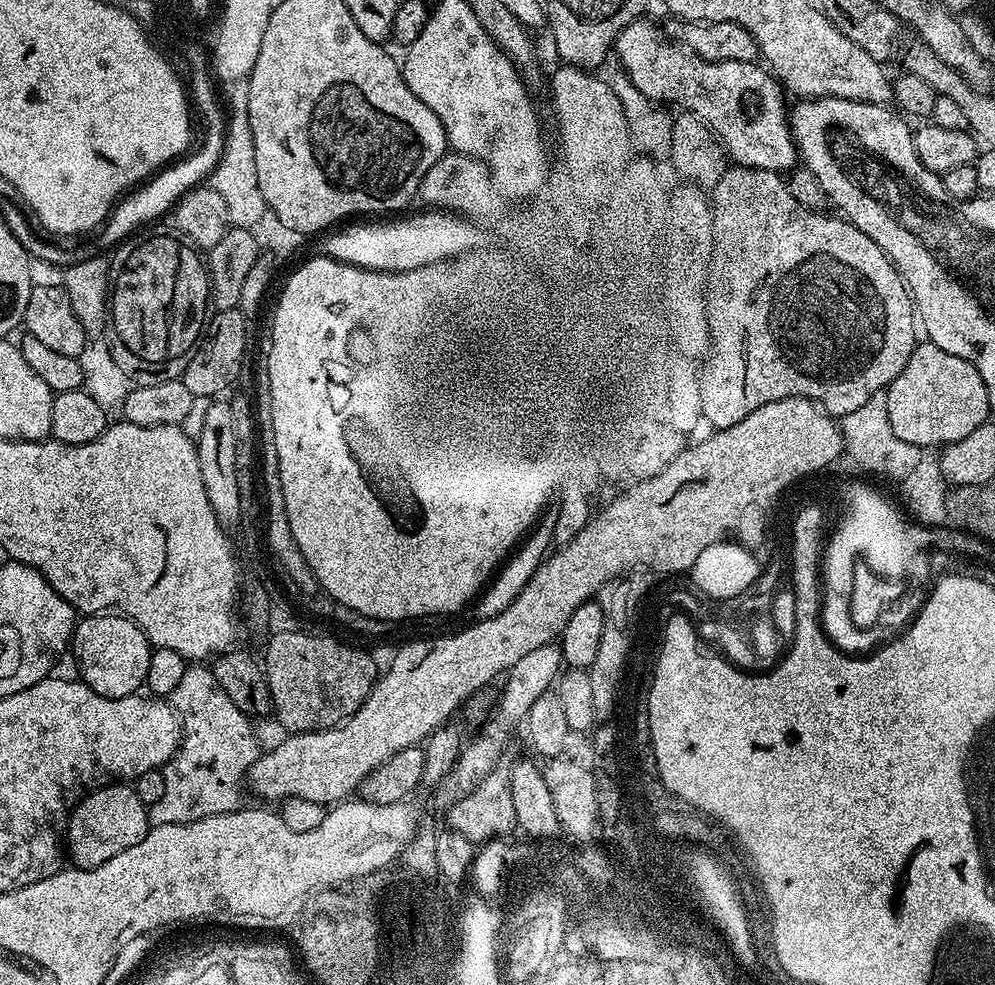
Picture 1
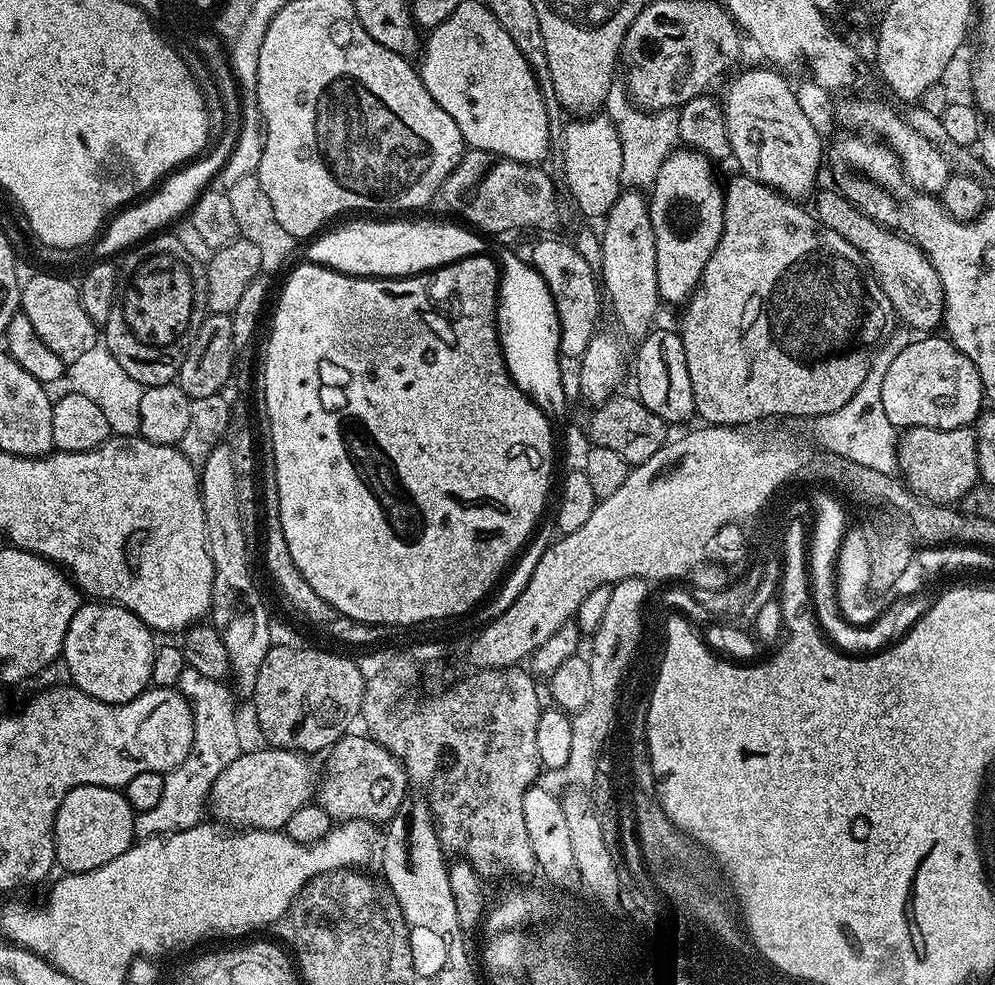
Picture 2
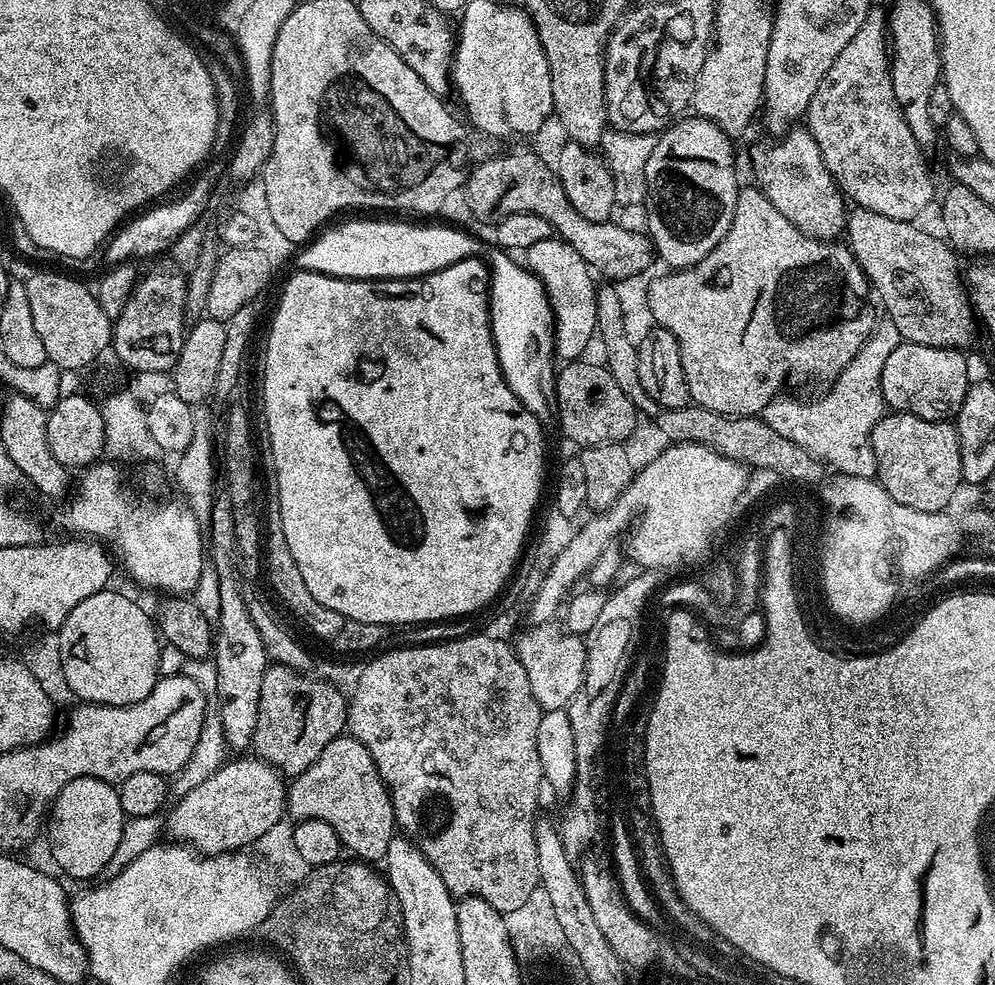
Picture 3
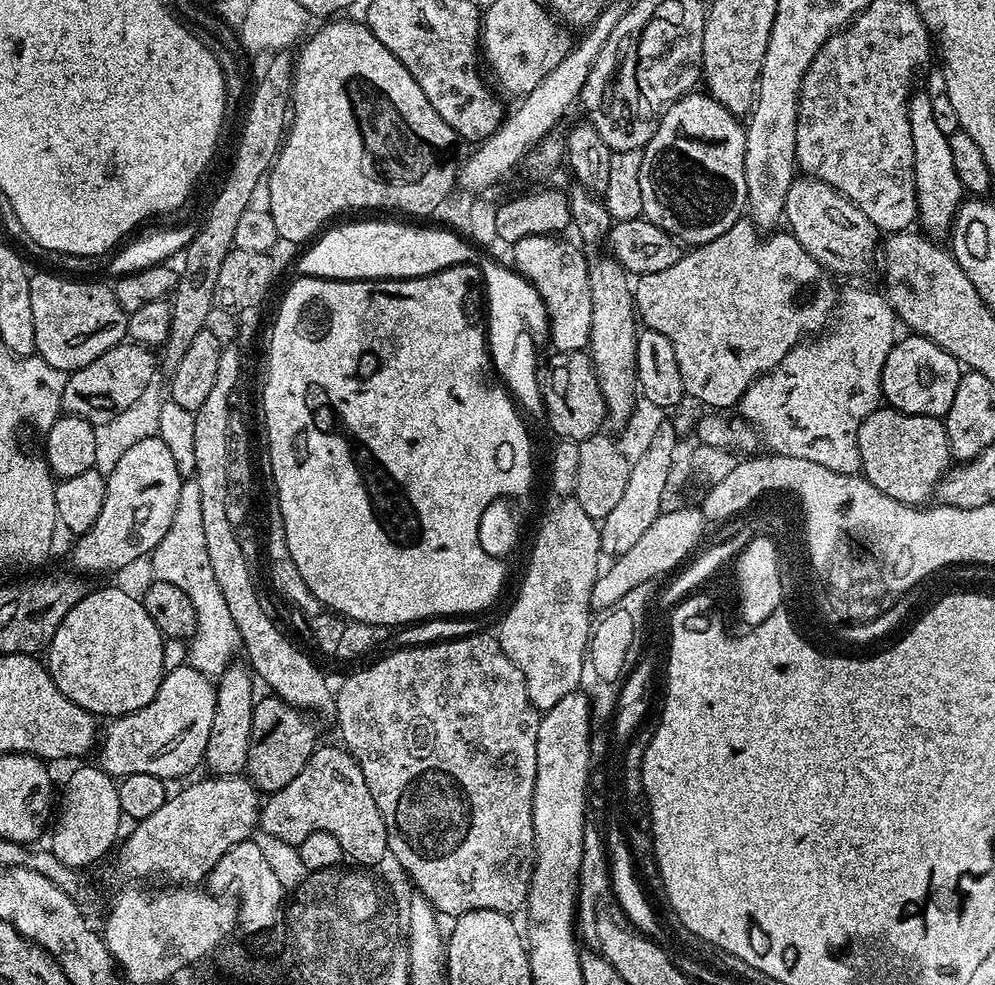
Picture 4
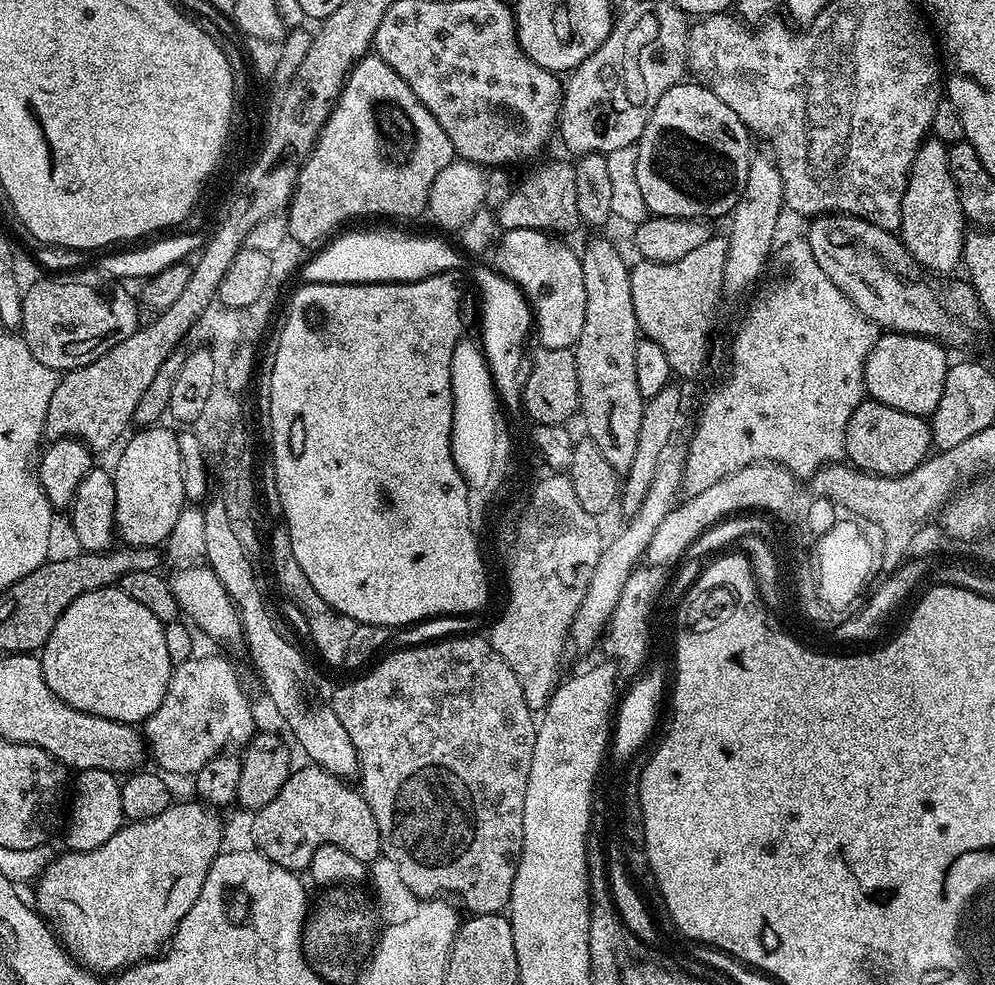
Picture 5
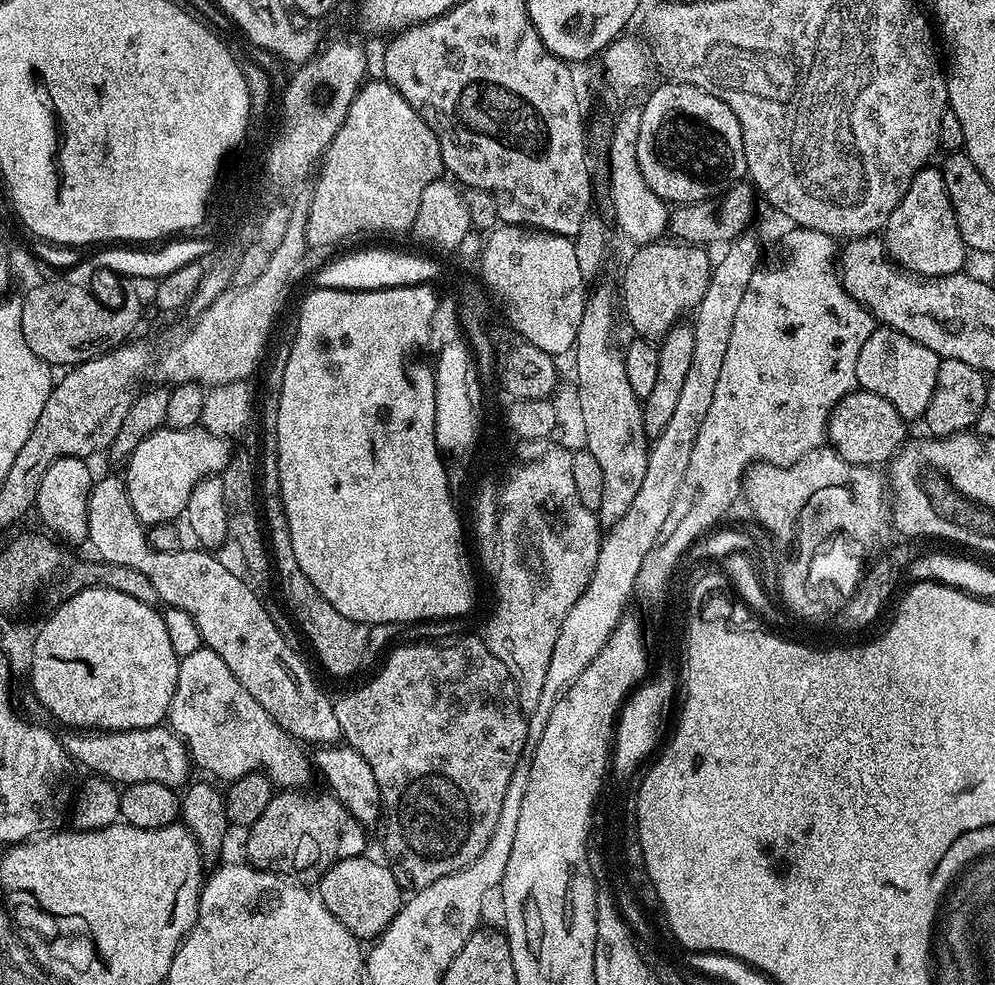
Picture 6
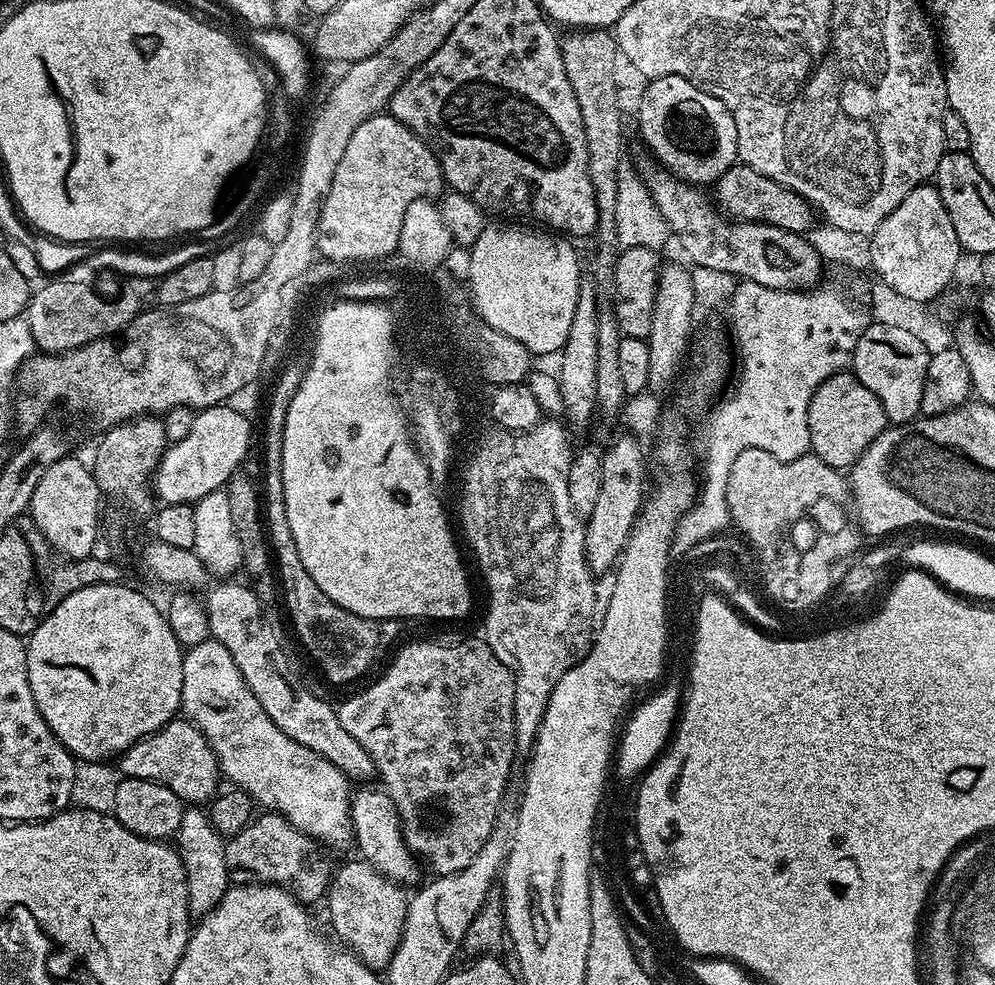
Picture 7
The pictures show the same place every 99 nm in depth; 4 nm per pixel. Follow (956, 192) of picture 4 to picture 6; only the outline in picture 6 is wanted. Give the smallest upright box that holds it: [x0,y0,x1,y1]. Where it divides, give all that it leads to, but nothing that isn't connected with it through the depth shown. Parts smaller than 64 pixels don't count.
[882,166,968,278]

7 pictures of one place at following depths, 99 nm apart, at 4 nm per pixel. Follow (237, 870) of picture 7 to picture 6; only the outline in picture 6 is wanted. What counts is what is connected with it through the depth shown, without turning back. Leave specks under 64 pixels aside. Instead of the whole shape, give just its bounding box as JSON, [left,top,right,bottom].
[246,790,366,886]

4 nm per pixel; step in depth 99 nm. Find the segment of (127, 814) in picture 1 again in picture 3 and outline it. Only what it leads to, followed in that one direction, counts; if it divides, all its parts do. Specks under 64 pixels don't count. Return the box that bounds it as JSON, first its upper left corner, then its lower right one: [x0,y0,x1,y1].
[46,776,125,881]

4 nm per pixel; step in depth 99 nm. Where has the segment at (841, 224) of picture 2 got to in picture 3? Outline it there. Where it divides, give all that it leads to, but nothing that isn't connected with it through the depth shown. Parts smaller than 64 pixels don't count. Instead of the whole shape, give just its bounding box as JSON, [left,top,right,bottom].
[845,207,978,348]

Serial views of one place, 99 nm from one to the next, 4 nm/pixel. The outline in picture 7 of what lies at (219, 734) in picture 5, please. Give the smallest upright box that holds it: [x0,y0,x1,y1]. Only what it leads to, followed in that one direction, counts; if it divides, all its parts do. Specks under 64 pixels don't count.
[180,638,353,849]

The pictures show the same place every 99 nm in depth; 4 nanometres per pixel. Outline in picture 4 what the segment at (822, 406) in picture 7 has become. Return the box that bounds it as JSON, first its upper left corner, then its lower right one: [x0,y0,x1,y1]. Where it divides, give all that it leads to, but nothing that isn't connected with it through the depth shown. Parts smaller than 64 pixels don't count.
[858,406,953,506]

